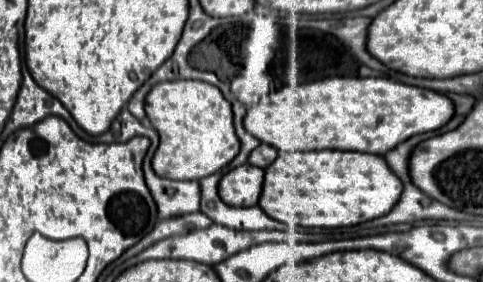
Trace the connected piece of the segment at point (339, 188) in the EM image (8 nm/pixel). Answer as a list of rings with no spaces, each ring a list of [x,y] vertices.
[[[314,150],[314,152],[290,152],[280,154],[264,170],[264,186],[258,206],[274,220],[284,222],[292,228],[340,228],[356,226],[374,218],[380,218],[392,210],[402,194],[402,182],[392,174],[382,156],[364,152],[344,152],[344,150]]]

